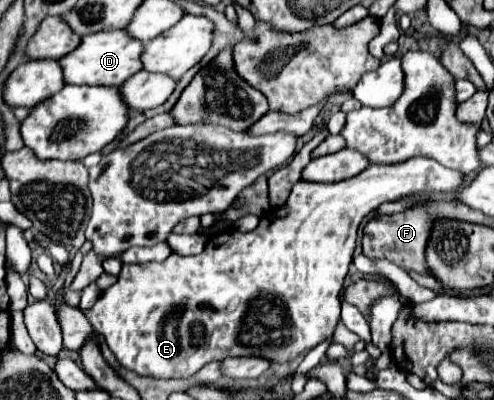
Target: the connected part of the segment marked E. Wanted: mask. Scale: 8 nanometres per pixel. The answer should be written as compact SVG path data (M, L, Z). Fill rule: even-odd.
M414 157L402 165L368 165L362 173L358 173L358 177L346 179L346 181L338 181L334 185L314 185L314 183L306 183L306 181L298 181L292 187L292 193L288 197L288 201L278 207L272 209L270 213L266 213L260 219L260 225L254 231L242 233L238 229L226 229L220 233L214 233L214 237L208 239L204 251L200 255L174 255L168 257L162 263L142 263L142 265L122 265L122 271L118 275L118 281L114 285L110 285L106 291L102 291L102 295L98 297L98 301L82 311L88 321L92 323L92 327L102 333L106 337L106 343L110 347L110 351L116 355L118 363L126 369L136 371L138 375L146 375L146 377L154 377L154 379L188 379L194 373L198 373L206 363L210 361L222 361L226 357L262 357L268 359L272 363L290 363L294 361L300 353L314 349L318 343L328 341L334 337L334 329L340 321L340 287L344 283L344 277L348 273L352 255L354 255L354 245L356 245L356 231L360 221L374 211L376 207L380 207L386 201L396 201L402 199L406 195L432 195L432 193L450 193L456 191L462 183L462 175L454 173L452 169L446 169L442 165L438 165L436 161L430 161L426 157Z

